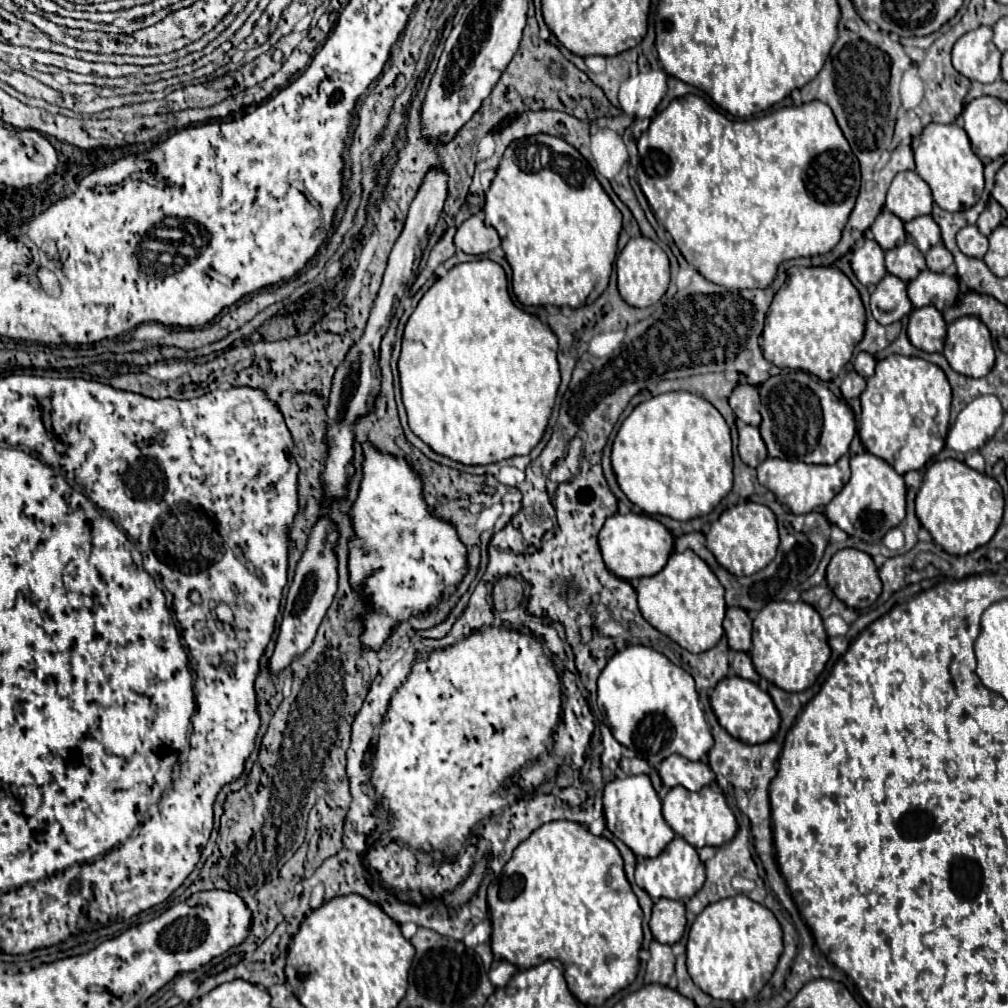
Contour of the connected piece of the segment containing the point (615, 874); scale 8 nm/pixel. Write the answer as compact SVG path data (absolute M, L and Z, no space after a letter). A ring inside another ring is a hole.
M551 821L535 829L531 837L513 851L503 873L489 885L487 903L493 923L493 953L519 969L539 965L547 959L559 959L577 1001L585 1005L603 1005L605 999L635 981L643 943L643 911L625 877L619 849L609 839L595 837L579 823Z

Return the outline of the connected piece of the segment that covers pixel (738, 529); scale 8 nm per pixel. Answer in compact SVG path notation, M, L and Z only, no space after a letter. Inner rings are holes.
M743 501L723 511L719 519L711 523L711 529L707 533L707 549L715 555L721 567L725 567L729 573L737 577L761 571L775 557L777 545L779 545L779 533L773 511L753 501Z

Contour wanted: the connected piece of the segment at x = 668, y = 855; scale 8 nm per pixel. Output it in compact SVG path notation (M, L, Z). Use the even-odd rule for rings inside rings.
M675 837L659 857L639 859L637 871L635 871L635 881L653 899L667 897L667 899L685 901L685 899L691 899L703 887L703 883L705 883L705 867L701 863L695 847L691 847L683 837Z

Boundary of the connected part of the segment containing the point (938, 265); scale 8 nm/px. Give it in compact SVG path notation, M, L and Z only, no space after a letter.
M937 243L935 247L931 247L925 253L925 257L927 257L927 267L931 271L943 273L953 265L953 255L951 255L951 251L947 251L947 247L943 247L943 243Z

